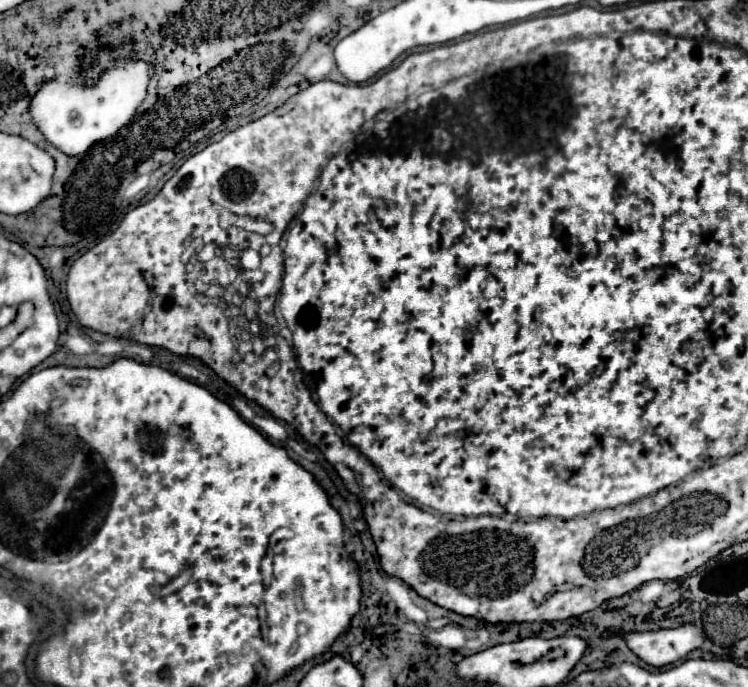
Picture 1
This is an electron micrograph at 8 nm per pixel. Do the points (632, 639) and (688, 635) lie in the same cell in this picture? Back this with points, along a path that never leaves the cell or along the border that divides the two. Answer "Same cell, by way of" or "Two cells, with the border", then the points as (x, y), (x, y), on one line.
Same cell, by way of (660, 638)

